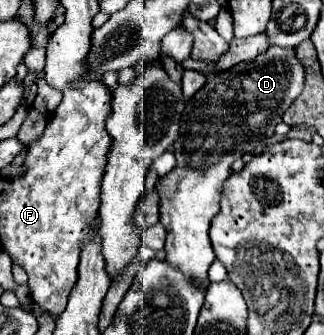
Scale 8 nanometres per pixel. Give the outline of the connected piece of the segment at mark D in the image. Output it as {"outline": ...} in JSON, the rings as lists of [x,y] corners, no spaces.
{"outline":[[[269,47],[249,63],[207,77],[207,83],[185,101],[181,133],[175,147],[177,167],[157,181],[161,223],[167,229],[165,261],[197,287],[207,287],[207,271],[215,261],[209,241],[211,219],[219,211],[219,191],[231,165],[273,137],[283,113],[303,91],[303,65],[293,49]]]}

